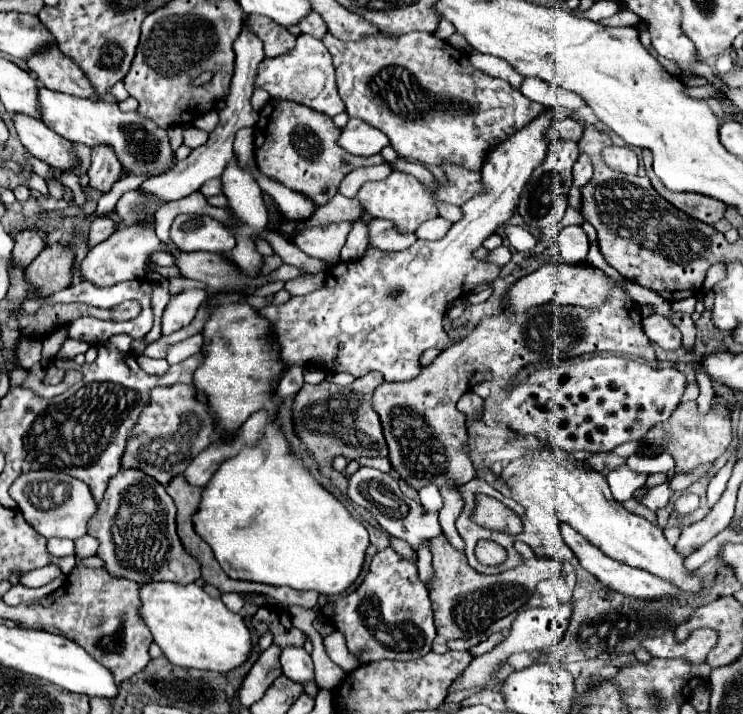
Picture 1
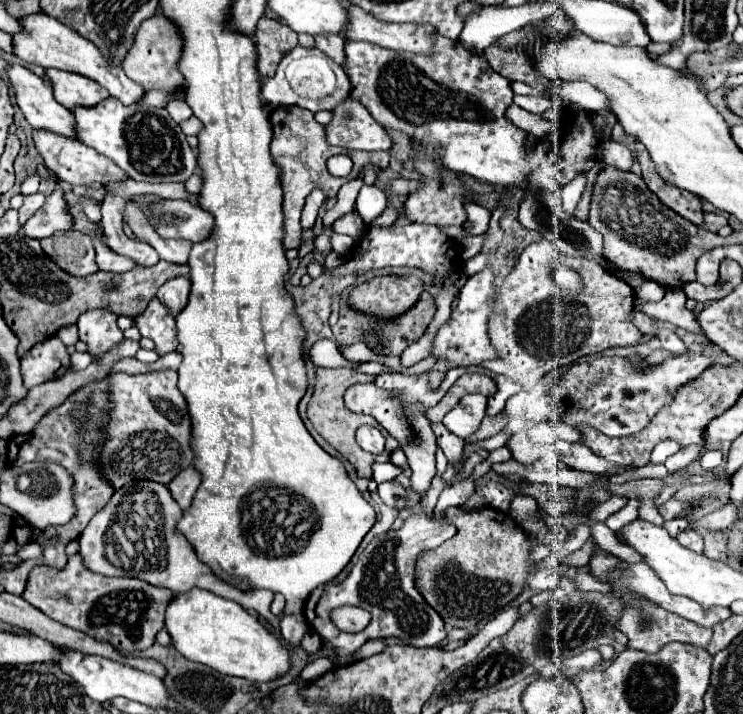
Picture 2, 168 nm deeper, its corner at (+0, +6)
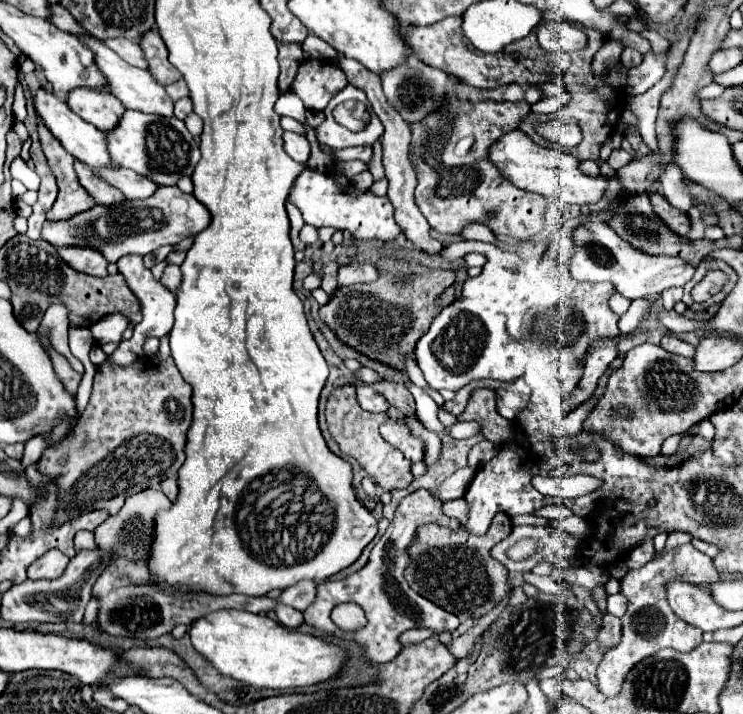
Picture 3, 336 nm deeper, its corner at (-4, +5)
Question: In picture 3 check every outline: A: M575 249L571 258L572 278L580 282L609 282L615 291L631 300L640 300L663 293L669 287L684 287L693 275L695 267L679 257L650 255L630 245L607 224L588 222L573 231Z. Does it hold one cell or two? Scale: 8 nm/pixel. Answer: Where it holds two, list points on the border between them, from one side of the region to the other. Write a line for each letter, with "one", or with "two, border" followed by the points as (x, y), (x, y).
A: one

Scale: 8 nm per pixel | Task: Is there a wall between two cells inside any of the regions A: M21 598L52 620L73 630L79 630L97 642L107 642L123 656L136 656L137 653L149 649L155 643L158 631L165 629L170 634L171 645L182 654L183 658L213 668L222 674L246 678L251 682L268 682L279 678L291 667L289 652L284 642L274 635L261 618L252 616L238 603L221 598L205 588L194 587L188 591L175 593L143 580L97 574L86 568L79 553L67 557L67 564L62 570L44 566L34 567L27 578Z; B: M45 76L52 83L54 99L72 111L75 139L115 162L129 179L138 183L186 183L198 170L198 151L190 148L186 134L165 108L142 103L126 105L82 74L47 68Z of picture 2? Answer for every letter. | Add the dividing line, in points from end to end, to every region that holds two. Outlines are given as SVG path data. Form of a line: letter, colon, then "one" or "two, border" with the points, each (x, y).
A: two, border (175, 593), (166, 603), (163, 621), (165, 628)
B: two, border (109, 95), (94, 105), (78, 105), (70, 110)

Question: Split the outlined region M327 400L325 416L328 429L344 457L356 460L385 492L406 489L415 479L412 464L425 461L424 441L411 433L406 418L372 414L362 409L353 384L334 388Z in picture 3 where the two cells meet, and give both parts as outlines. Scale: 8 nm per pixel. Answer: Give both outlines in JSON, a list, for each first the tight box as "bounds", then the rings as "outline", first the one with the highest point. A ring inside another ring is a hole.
[{"bounds":[326,384,413,492],"outline":[[[346,384],[331,391],[326,403],[326,421],[332,439],[338,443],[344,457],[353,458],[366,471],[369,478],[385,492],[406,489],[413,481],[412,462],[382,438],[379,425],[387,419],[385,414],[372,414],[360,407],[355,385]]]},{"bounds":[378,416,425,464],"outline":[[[387,416],[378,429],[382,438],[402,451],[412,464],[425,461],[424,441],[411,433],[405,417]]]}]

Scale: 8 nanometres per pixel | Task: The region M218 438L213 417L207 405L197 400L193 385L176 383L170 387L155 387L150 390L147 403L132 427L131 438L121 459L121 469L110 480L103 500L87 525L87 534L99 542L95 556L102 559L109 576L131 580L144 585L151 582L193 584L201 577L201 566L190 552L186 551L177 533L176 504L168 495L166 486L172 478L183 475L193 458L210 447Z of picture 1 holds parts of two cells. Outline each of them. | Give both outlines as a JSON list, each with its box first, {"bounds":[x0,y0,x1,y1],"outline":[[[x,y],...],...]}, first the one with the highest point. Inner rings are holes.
[{"bounds":[121,383,216,487],"outline":[[[176,383],[170,387],[155,387],[150,390],[147,403],[132,427],[121,469],[141,470],[166,487],[172,478],[183,475],[192,459],[210,447],[216,438],[213,417],[208,413],[207,405],[197,400],[193,385]]]},{"bounds":[87,469,201,585],"outline":[[[120,469],[110,480],[103,500],[87,525],[87,534],[99,542],[95,556],[102,559],[109,576],[131,580],[144,585],[151,582],[193,584],[201,577],[201,566],[190,552],[186,551],[177,533],[177,509],[166,487],[138,469]]]}]

